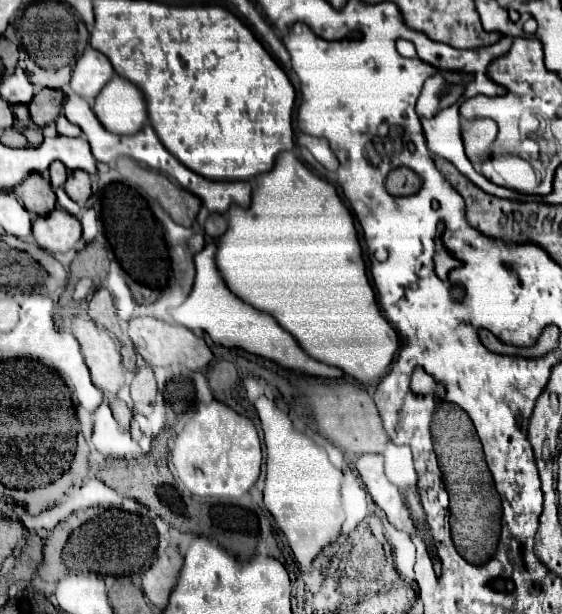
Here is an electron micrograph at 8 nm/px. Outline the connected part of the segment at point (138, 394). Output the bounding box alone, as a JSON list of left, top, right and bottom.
[130,368,158,416]

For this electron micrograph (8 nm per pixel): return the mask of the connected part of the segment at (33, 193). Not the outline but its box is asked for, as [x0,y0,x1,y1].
[12,172,56,214]

